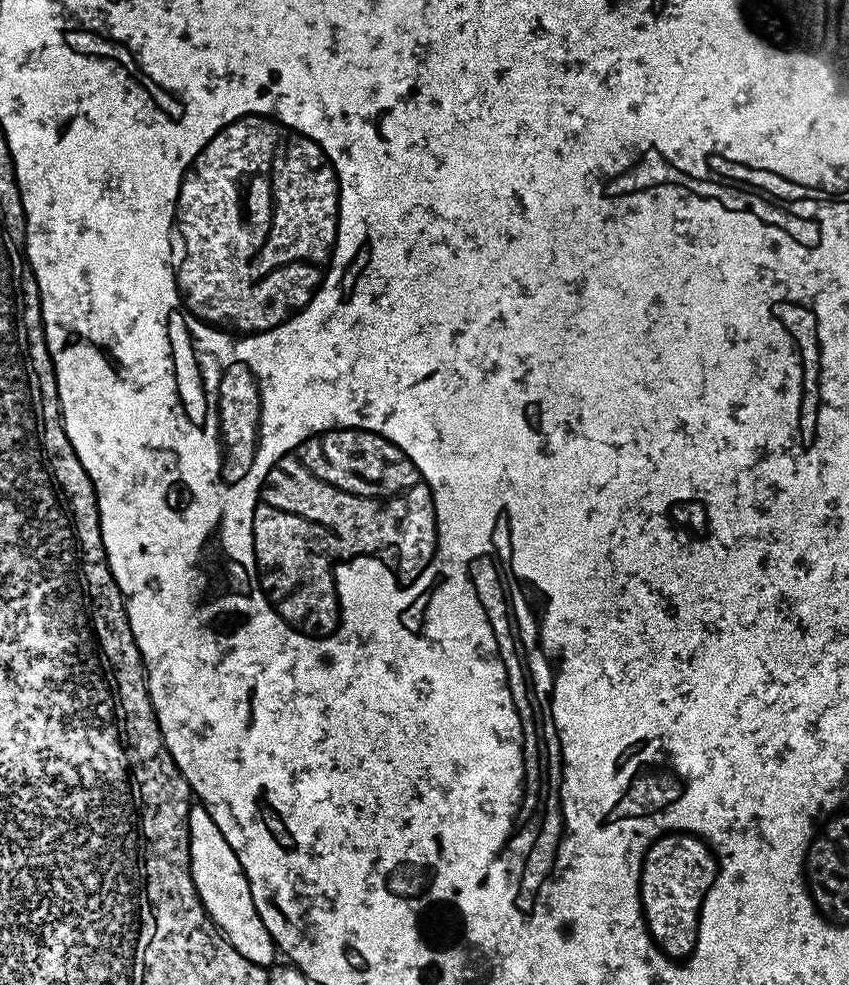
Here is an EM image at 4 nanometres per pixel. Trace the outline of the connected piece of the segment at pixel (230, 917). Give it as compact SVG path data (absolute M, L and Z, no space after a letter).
M193 806L188 812L188 845L192 859L192 881L198 898L221 934L250 962L259 968L268 968L278 960L278 949L270 930L266 930L262 918L258 918L258 906L254 906L254 894L250 894L250 882L238 862L238 854L230 850L230 842L222 838L222 830L214 826L214 818L202 806Z

